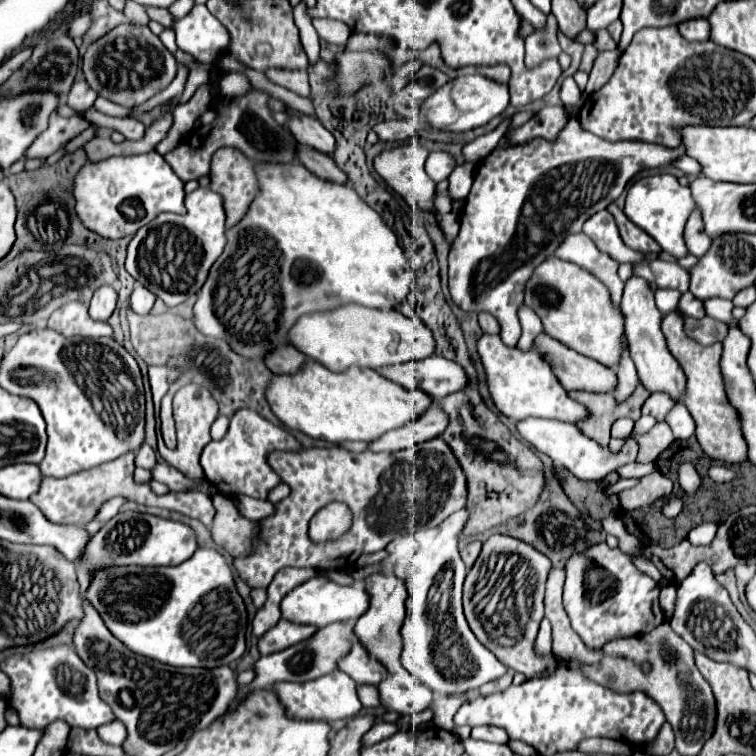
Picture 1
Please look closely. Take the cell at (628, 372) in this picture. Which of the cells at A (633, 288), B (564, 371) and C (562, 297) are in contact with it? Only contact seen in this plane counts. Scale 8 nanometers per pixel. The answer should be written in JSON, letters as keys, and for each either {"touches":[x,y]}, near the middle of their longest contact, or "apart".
{"A":{"touches":[635,366]},"B":{"touches":[617,380]},"C":{"touches":[619,360]}}

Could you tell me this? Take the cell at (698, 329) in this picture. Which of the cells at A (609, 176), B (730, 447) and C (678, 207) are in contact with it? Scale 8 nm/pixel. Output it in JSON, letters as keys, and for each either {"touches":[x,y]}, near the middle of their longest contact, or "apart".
{"A":"apart","B":{"touches":[695,339]},"C":"apart"}

